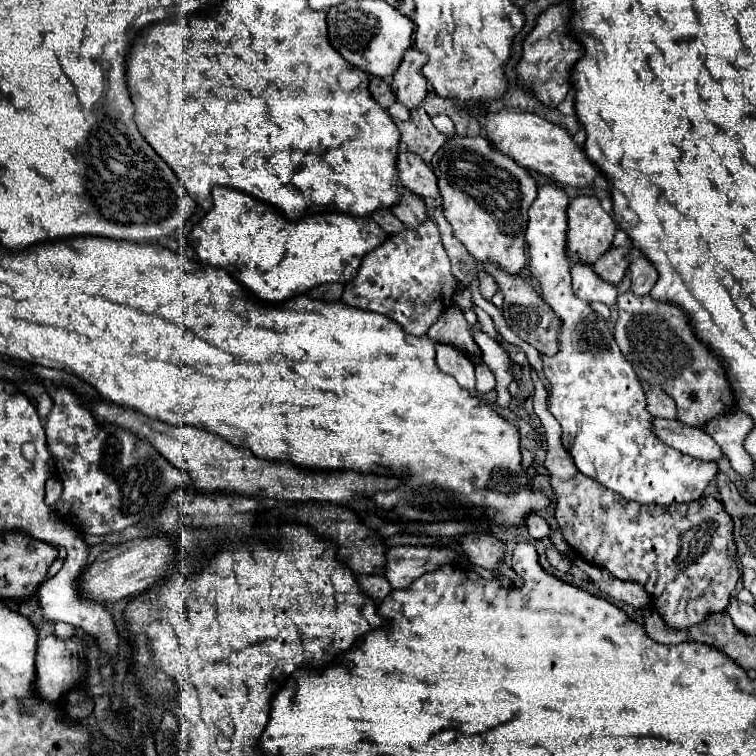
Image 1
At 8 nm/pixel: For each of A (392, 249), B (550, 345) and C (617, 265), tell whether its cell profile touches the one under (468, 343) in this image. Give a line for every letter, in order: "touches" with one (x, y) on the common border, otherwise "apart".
A: touches (437, 317)
B: apart
C: apart

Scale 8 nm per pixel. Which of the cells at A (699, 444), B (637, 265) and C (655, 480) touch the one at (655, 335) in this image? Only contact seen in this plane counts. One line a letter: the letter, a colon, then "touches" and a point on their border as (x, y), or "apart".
A: touches (688, 424)
B: touches (638, 294)
C: touches (625, 357)

